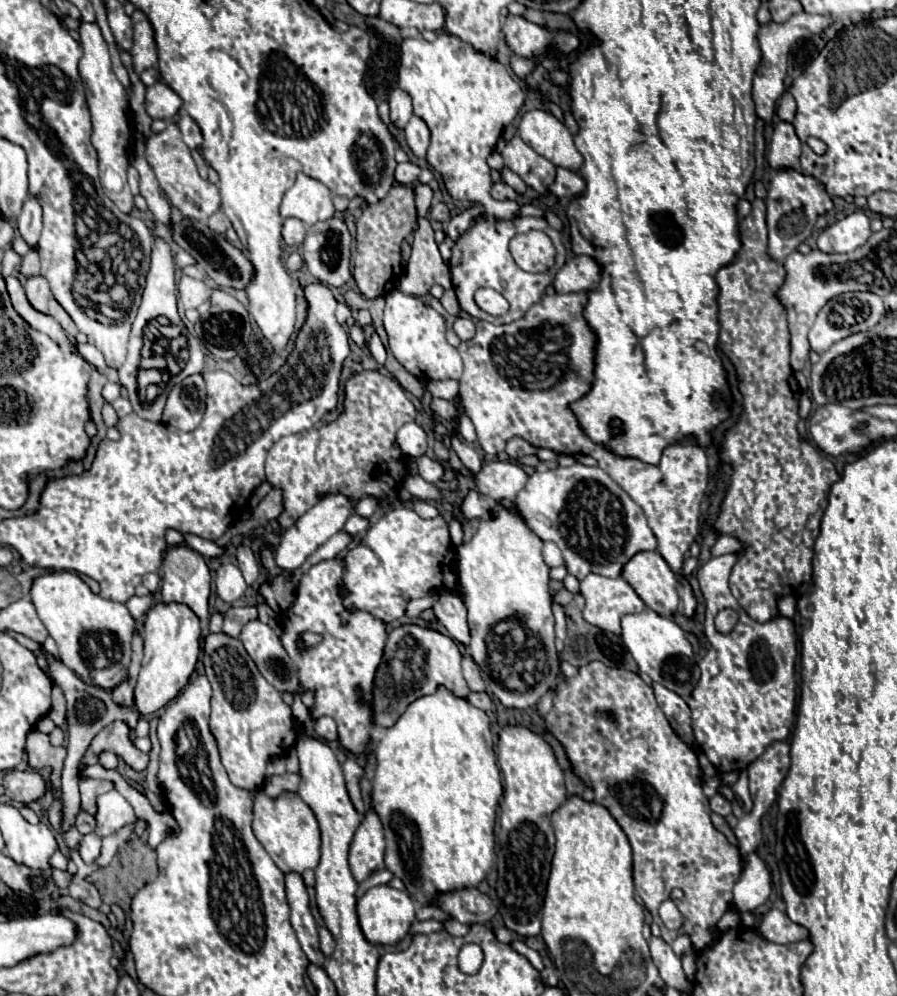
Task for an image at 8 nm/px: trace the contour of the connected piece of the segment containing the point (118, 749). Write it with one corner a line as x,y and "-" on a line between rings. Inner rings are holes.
111,722
91,740
87,752
81,758
81,766
95,764
101,752
117,754
135,770
145,770
149,764
149,754
143,754
133,746
133,742
129,740
129,728
123,722

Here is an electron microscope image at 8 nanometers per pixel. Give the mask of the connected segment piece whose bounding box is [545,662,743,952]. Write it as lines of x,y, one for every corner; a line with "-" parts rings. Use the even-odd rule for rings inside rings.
591,662
581,666
575,678
565,678
557,684
553,708
545,716
545,722
549,732
565,746
579,778
595,790
595,802
609,808
613,818
627,834
633,848
635,892
643,898
645,908
651,912
655,924
659,924
663,940
671,944
677,936
687,934
695,952
709,948
719,936
719,930
715,928
719,918
733,908
733,886
741,876
743,858
739,848
733,846
719,830
715,830
709,816
709,798
702,790
703,772
698,756
681,738
677,738
669,726
669,720
653,696
653,688
633,672
609,668
603,662
-
601,768
621,768
621,782
615,772
601,772
-
619,784
621,798
615,794
-
673,888
683,890
683,898
677,900
677,908
685,916
685,926
679,932
667,930
657,914
659,904
671,896

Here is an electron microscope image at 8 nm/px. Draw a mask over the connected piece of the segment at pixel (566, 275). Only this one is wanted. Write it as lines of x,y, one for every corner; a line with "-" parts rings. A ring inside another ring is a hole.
575,256
555,276
557,292
593,290
601,280
601,264
591,256

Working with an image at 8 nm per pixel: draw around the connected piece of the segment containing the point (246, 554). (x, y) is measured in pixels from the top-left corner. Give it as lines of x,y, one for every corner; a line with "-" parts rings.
239,546
237,548
237,560
239,560
239,570
245,576
245,582
251,586
259,576
259,562
257,562
255,554
251,552
251,548

